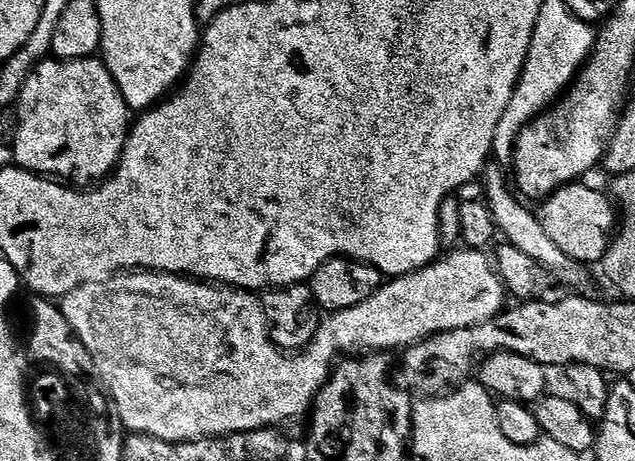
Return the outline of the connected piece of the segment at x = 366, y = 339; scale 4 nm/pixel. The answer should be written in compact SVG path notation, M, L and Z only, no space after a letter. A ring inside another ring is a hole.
M460 248L454 254L438 257L429 263L422 270L414 270L411 274L403 274L386 281L381 289L373 295L369 301L361 306L338 310L330 313L317 329L317 334L312 342L304 347L302 358L297 356L286 356L278 347L274 346L269 338L269 328L265 324L265 313L260 301L250 291L239 290L224 284L210 284L205 280L198 280L193 276L182 276L168 272L159 272L156 275L133 275L131 278L116 278L113 282L102 283L100 285L85 286L84 289L77 289L72 296L65 296L60 299L59 307L63 316L69 321L71 329L80 330L81 337L85 340L87 352L95 360L97 374L105 375L105 382L109 384L108 397L113 397L112 405L116 407L122 424L126 431L134 434L149 434L154 439L161 438L165 442L172 442L178 436L217 436L213 434L237 434L260 430L272 427L275 422L281 422L284 418L293 418L300 410L308 411L311 406L311 399L316 395L318 383L326 377L329 365L336 360L340 354L345 354L348 350L365 350L361 352L393 352L396 346L408 348L416 343L423 342L435 334L444 334L446 330L468 330L474 326L479 326L483 322L491 322L501 313L506 305L507 291L501 275L495 269L488 253L480 249Z

